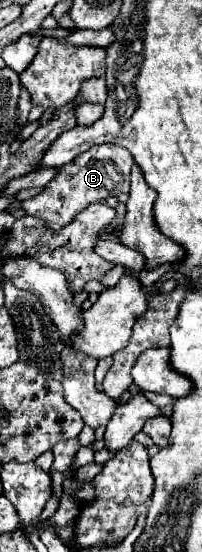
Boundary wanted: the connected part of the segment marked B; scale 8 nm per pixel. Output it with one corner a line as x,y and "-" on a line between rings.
99,144
99,146
89,148
87,152
79,154
73,162
61,166
57,170
55,178
37,196
21,202
21,208
29,216
45,220
45,224
51,232
61,230
89,204
107,200
109,196
127,194
131,166
133,166
133,156
127,152
127,148
119,148
119,144
117,146
115,144

